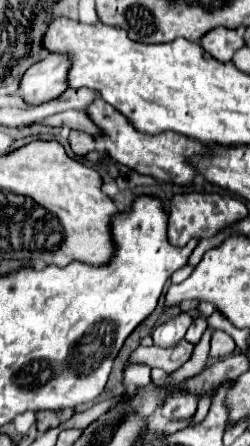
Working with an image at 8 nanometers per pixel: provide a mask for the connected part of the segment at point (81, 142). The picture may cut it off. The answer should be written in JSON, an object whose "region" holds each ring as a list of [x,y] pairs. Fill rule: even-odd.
{"region":[[[72,130],[70,132],[70,148],[76,156],[86,156],[88,152],[92,152],[96,148],[96,142],[92,136],[84,134],[84,132],[78,132],[78,130]]]}

